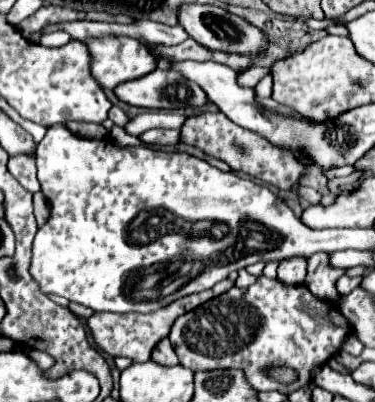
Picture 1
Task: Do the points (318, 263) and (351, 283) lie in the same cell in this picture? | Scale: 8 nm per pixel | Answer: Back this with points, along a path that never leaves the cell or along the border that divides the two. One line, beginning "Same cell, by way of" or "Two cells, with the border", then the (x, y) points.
Two cells, with the border (340, 297), (338, 290), (336, 289), (336, 283), (338, 279), (344, 275)

